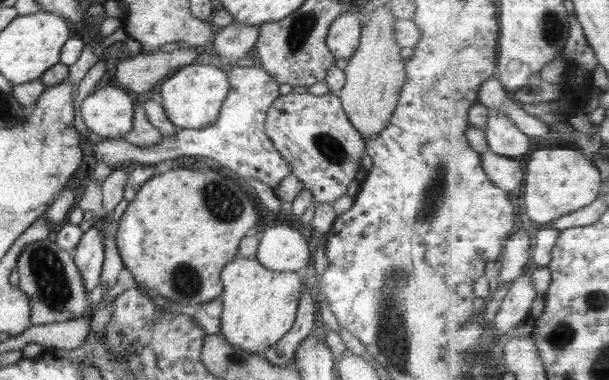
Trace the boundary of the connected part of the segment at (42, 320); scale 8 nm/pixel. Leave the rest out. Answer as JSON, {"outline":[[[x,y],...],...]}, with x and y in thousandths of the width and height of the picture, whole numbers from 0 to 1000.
{"outline":[[[67,629],[41,647],[28,682],[30,755],[48,782],[51,858],[107,847],[140,832],[148,797],[120,666],[97,653],[90,634]]]}

